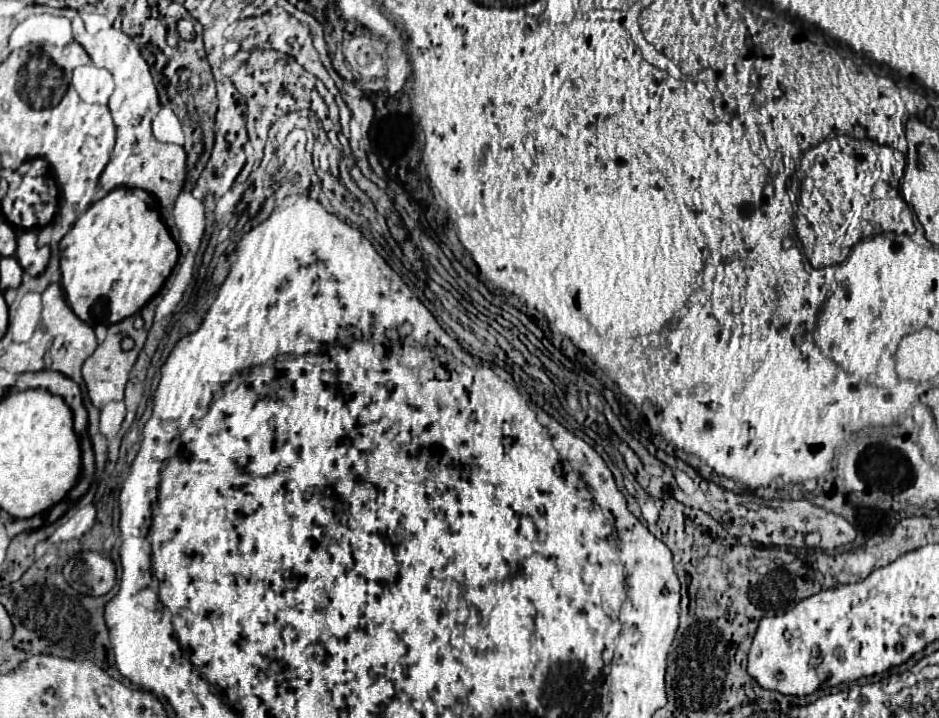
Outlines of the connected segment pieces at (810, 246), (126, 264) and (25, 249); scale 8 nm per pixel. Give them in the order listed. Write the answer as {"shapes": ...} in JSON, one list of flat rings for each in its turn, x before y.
{"shapes":[[[834,136,804,152,800,162,800,202,796,232,814,268,834,266,846,260,852,246,862,238,882,232,912,234,914,216,906,204,888,204,888,190,898,190,906,160,894,148,874,142,846,144,846,136]],[[114,188,102,200,94,202,60,240,60,272,62,286,68,292,68,302,74,314,90,326,116,324,136,314,154,294,157,294,170,276,178,260,178,246,166,230,158,202,152,194,140,188]],[[24,232,18,238,16,258,18,258,20,266,24,268,24,272,28,272,30,276,38,276,48,266,50,248,48,246,42,246,42,248,38,246,36,232]]]}

